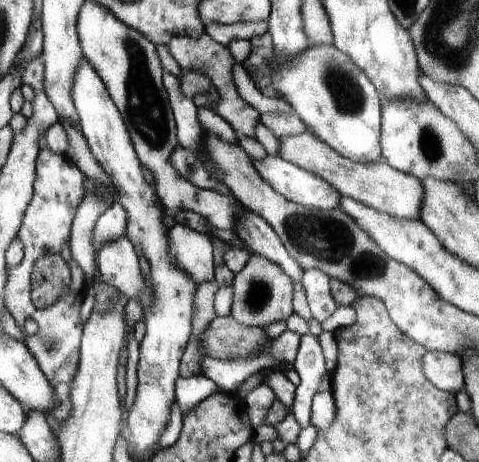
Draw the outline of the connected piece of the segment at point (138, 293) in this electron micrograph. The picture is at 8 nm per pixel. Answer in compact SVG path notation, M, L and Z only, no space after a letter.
M126 236L107 241L97 255L97 266L102 283L123 293L129 301L135 298L142 306L144 315L149 313L155 299L154 283L150 277L141 274L133 242Z

